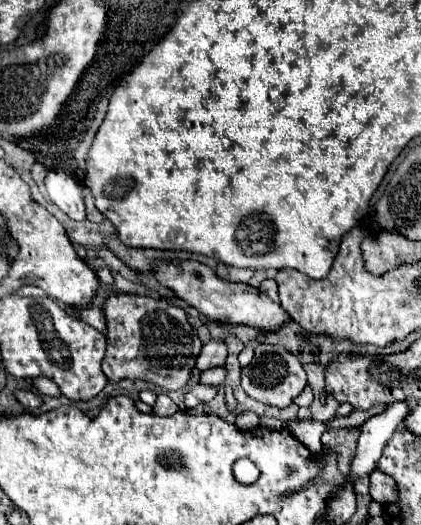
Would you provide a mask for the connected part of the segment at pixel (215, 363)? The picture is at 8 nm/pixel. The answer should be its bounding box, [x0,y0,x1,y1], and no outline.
[196,341,228,371]

